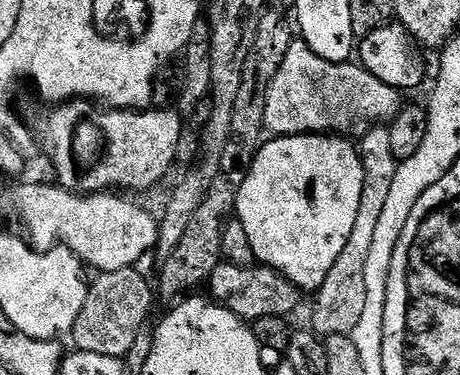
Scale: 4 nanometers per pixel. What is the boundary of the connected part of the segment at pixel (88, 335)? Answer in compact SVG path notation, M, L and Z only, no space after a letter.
M137 267L99 273L87 287L83 308L76 318L70 338L77 350L97 352L124 358L135 343L154 301L153 285L139 273Z

